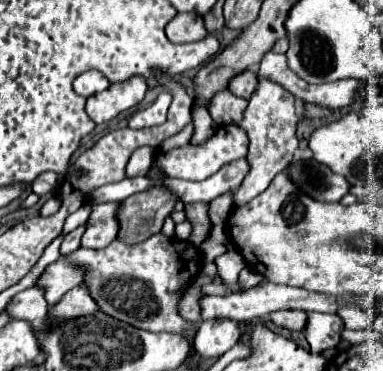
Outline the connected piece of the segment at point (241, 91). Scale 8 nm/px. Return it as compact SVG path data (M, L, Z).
M243 72L243 76L235 76L235 80L231 80L231 88L229 88L235 96L249 100L253 96L253 92L257 90L257 76L255 72Z

